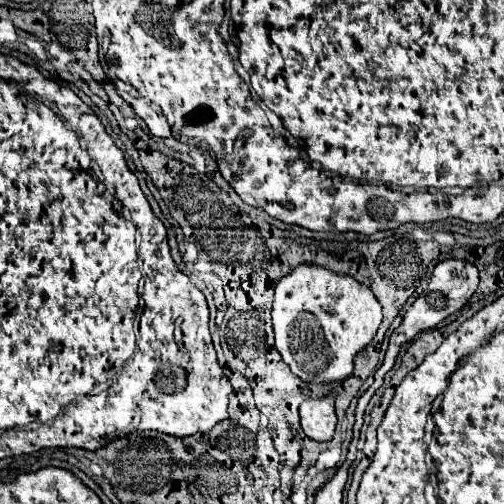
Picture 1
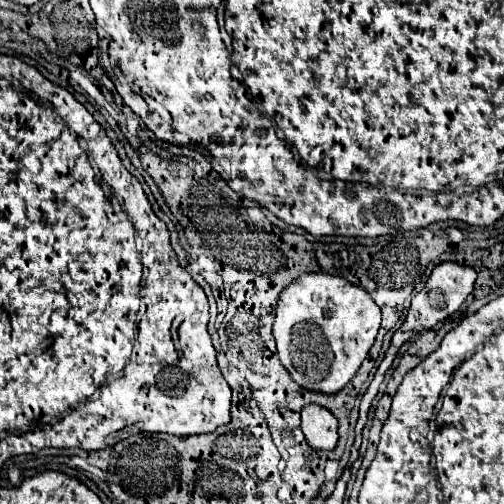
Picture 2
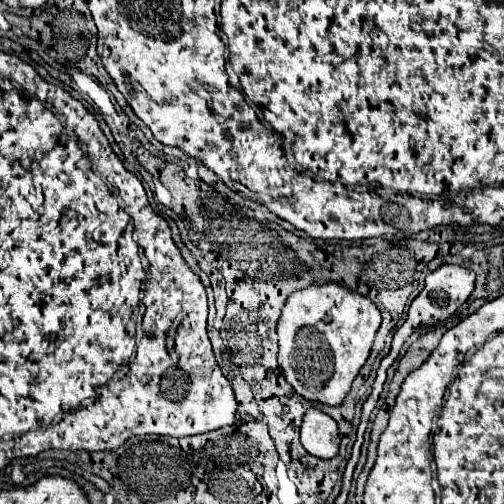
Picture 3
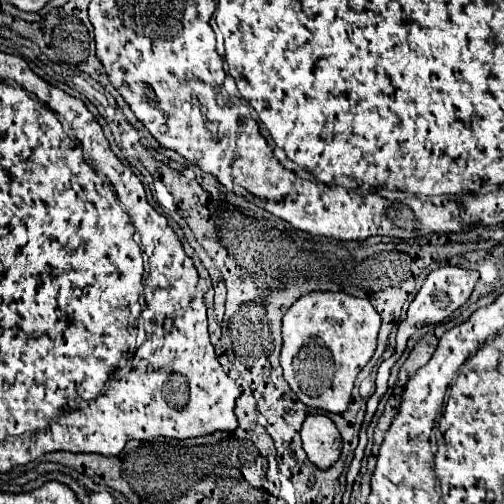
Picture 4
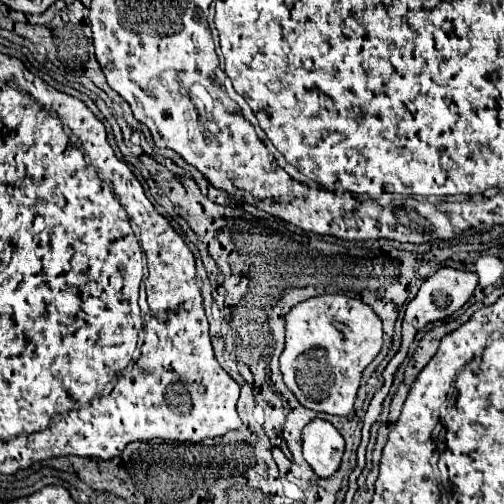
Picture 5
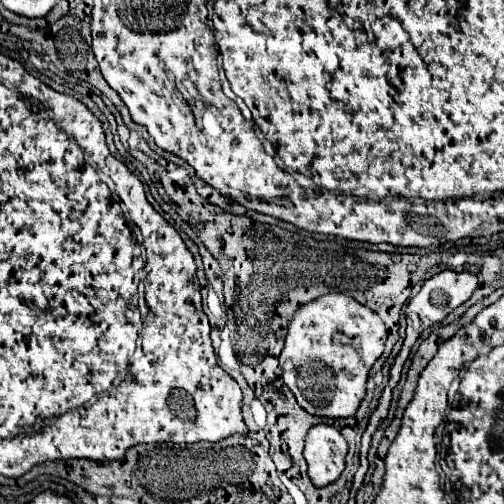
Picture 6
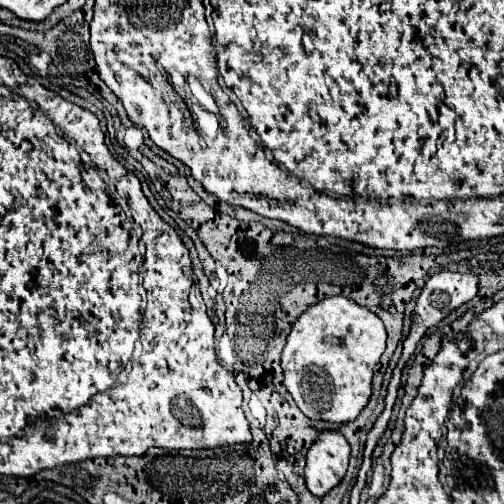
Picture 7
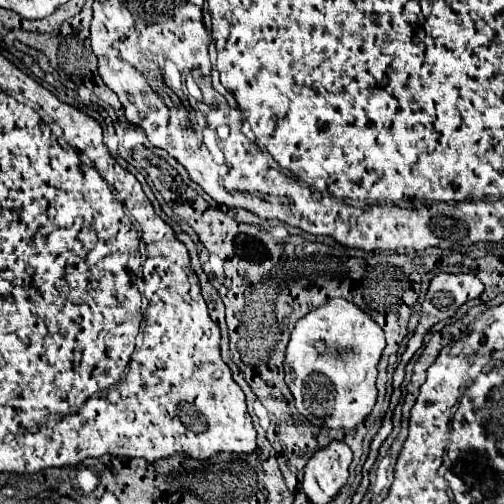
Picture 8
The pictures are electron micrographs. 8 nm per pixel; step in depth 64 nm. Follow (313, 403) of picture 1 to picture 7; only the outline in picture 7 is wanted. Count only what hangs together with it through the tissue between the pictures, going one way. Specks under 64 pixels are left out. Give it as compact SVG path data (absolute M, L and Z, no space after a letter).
M322 430L306 452L306 486L312 494L324 496L346 474L350 456L348 440L334 430Z

